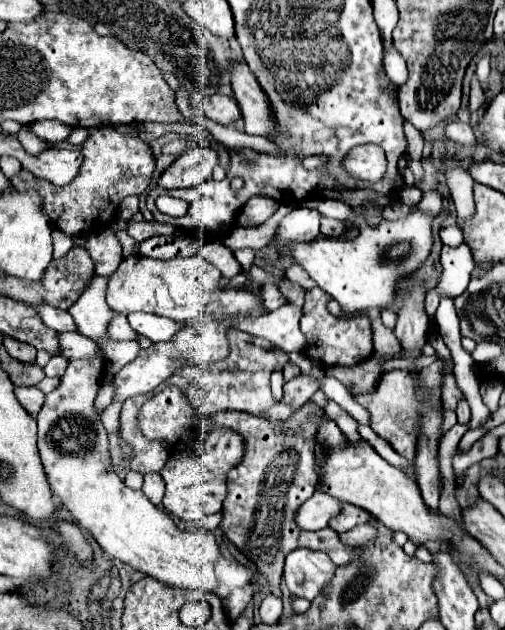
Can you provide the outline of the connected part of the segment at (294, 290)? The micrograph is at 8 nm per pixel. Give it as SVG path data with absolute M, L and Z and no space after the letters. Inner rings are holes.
M284 278L282 284L280 284L280 290L282 290L282 294L286 296L288 302L302 306L302 302L304 302L304 292L306 292L306 290L304 290L300 284L294 284L294 282L290 282L290 280Z

